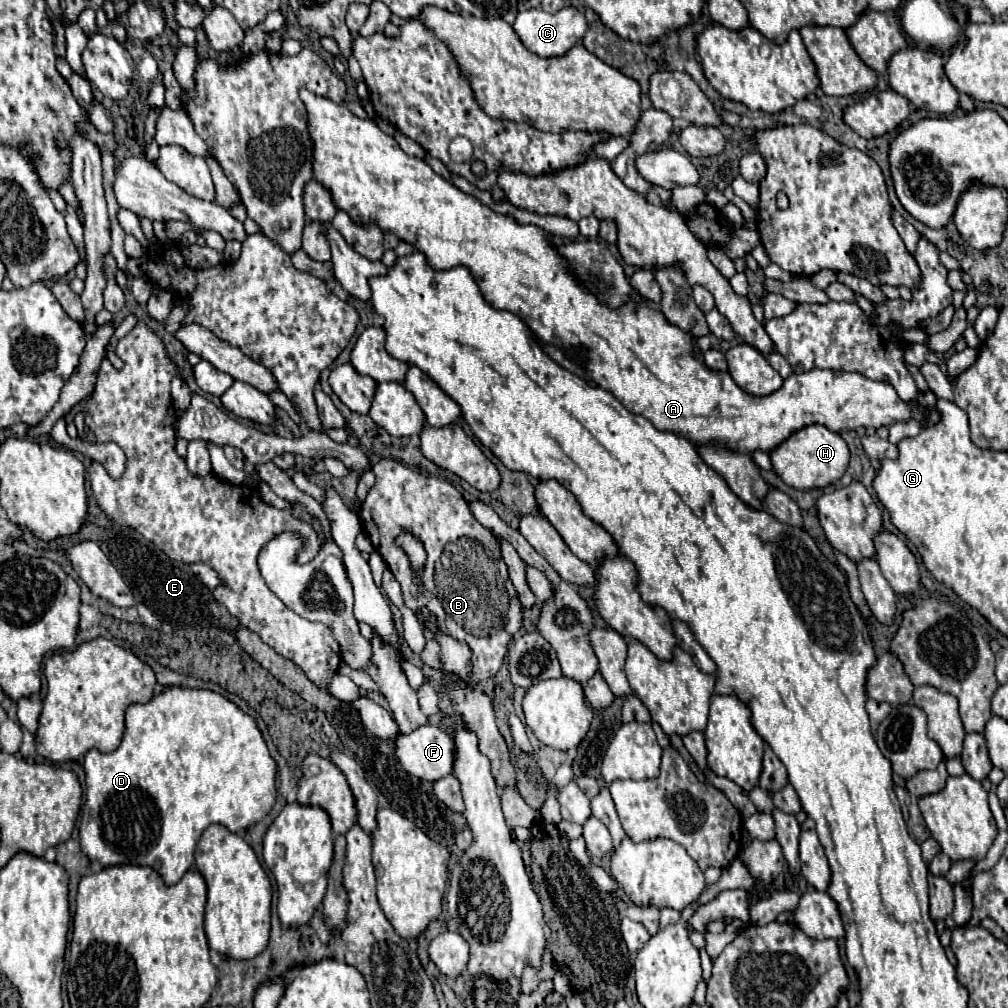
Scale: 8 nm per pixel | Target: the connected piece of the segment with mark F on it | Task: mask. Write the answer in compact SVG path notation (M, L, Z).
M424 725L418 727L414 733L410 735L398 735L394 739L394 751L396 751L396 759L400 761L400 765L414 777L422 779L422 781L438 781L446 775L452 773L454 767L454 739L448 735L448 731L444 731L442 727L434 727L434 725Z

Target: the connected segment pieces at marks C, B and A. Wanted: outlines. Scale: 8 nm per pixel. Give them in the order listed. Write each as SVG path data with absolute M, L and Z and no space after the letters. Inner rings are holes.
M572 5L564 7L558 13L546 13L544 9L528 9L528 11L516 15L516 21L512 23L512 27L514 27L516 35L520 37L520 41L524 43L524 47L540 57L564 55L572 45L580 43L580 39L584 37L584 31L588 29L584 13Z
M380 459L372 471L376 481L362 503L362 533L400 581L404 603L414 613L420 607L428 607L448 635L464 639L472 647L472 679L476 683L496 675L512 637L522 627L522 605L508 577L498 537L476 521L468 501L446 479L422 475L418 469L394 459ZM400 527L408 527L426 547L428 563L422 575L422 589L416 589L416 575L412 575L404 551L392 543L392 535Z
M300 89L300 99L302 99L304 107L306 107L306 125L308 125L308 133L310 133L310 139L312 139L312 151L314 151L312 171L314 171L314 179L316 179L318 183L322 183L322 185L330 191L330 195L332 195L332 199L334 199L334 203L336 203L338 209L346 211L346 213L352 217L352 221L354 221L356 225L376 225L376 227L380 227L382 231L390 231L390 233L394 233L398 239L402 239L402 241L406 241L406 243L412 243L420 253L424 253L426 261L428 261L430 267L436 269L436 271L454 269L454 267L458 267L458 265L460 265L460 267L466 267L466 269L472 273L474 281L478 283L478 287L480 287L484 299L486 299L494 309L510 311L510 313L514 313L516 317L520 317L520 319L530 327L530 331L532 331L538 339L546 341L546 343L552 343L552 345L558 345L558 347L562 347L562 349L582 347L584 365L586 365L586 369L588 369L588 375L590 375L602 389L608 389L610 393L614 393L614 397L616 397L618 401L622 401L624 407L626 407L628 411L638 413L638 415L644 415L648 421L652 421L652 425L654 425L656 429L678 433L678 435L690 439L694 445L696 445L696 443L708 443L708 441L720 441L720 443L724 443L726 447L732 447L734 451L752 453L754 449L762 449L762 451L768 453L768 451L772 451L776 445L780 445L784 439L788 439L788 435L792 435L792 431L798 431L800 427L806 427L806 425L812 425L812 423L820 423L820 425L828 427L830 431L842 433L842 431L852 431L852 429L860 429L860 427L874 427L874 429L878 429L878 427L890 427L890 425L896 423L896 421L910 421L910 419L912 419L912 407L910 407L910 403L902 401L902 399L898 397L898 393L894 391L894 387L892 387L888 381L874 381L874 379L868 379L868 377L864 377L864 375L860 375L860 373L846 373L846 371L832 371L832 369L812 369L812 371L806 371L806 373L792 373L788 379L784 379L784 383L782 383L782 387L780 387L778 391L774 391L772 395L766 395L766 397L754 397L754 395L742 391L742 389L734 383L734 379L730 377L730 373L722 373L722 371L716 371L716 369L706 367L702 355L692 351L694 339L688 339L688 335L684 335L684 331L680 331L678 327L672 327L672 325L660 315L660 309L654 309L654 307L650 307L648 303L638 303L638 305L636 305L636 303L628 303L628 305L624 305L622 309L614 311L614 309L610 309L610 307L604 307L604 305L596 303L596 297L594 297L594 295L588 295L588 293L576 283L576 279L574 279L572 275L568 275L568 265L564 263L564 259L560 259L556 247L554 247L552 241L548 239L548 233L542 231L540 227L536 227L536 225L520 225L520 223L516 223L516 221L514 221L512 217L508 217L508 215L498 215L498 213L494 213L492 209L488 209L486 205L482 205L476 197L462 193L458 187L454 187L452 183L448 183L444 177L436 175L428 163L424 163L422 159L416 159L416 157L406 155L406 153L400 149L400 145L394 141L394 137L382 133L374 121L370 121L370 119L358 119L356 115L352 115L352 113L346 109L346 105L338 105L338 103L334 103L334 101L322 97L322 95L310 93L308 89Z

